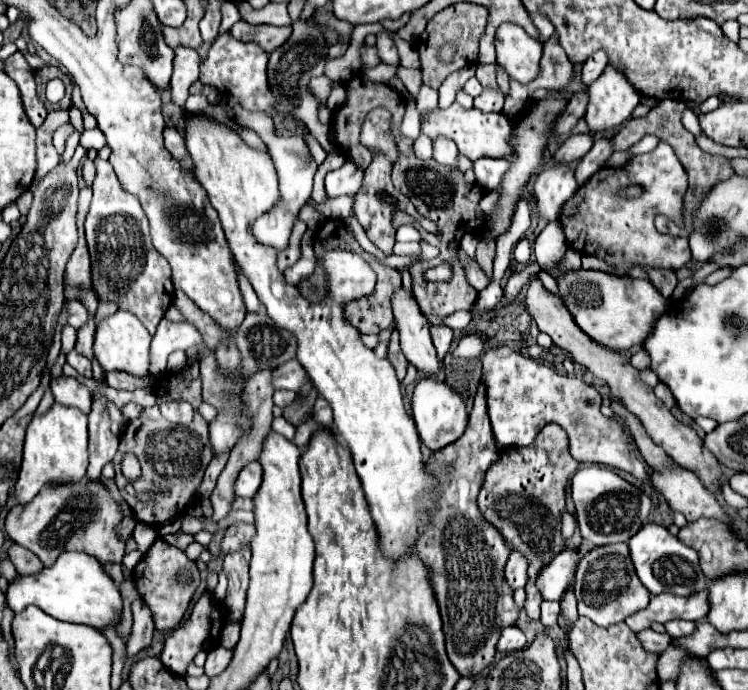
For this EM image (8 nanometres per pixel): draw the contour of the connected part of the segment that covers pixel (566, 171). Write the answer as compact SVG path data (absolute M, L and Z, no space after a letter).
M554 165L536 177L534 185L536 211L538 211L538 225L534 231L536 237L546 223L558 221L558 215L566 199L570 199L574 191L576 191L574 169L568 165Z

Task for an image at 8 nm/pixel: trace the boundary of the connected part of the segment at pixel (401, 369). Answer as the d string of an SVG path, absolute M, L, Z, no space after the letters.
M395 329L391 335L387 357L388 361L392 363L392 367L396 369L396 375L398 375L398 379L402 381L402 379L404 379L404 375L406 375L408 361L404 359L404 355L400 349L399 333L397 329Z

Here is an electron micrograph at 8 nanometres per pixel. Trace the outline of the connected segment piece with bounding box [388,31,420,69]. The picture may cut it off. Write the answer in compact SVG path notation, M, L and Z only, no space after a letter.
M388 31L388 33L390 33L390 37L394 39L394 43L396 43L396 47L398 47L400 65L402 65L402 67L408 67L408 69L420 69L418 51L416 51L410 43L406 43L404 39L400 39L396 33L392 33L392 31Z

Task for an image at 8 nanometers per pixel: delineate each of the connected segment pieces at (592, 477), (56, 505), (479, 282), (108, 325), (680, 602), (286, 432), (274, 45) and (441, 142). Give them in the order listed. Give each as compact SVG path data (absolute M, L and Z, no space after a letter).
M590 465L576 471L572 479L572 499L576 505L580 533L584 541L594 547L630 541L640 531L640 527L648 523L648 515L652 509L652 499L648 495L602 465Z
M82 479L72 485L60 485L60 487L46 487L42 489L28 505L16 505L10 509L6 517L6 533L12 537L14 543L30 549L40 557L44 567L52 565L56 557L64 551L82 551L86 555L96 557L100 563L122 563L124 557L124 541L116 537L116 527L122 519L120 507L114 503L110 493L104 489L104 485L90 483L88 479Z
M458 249L458 261L460 261L462 269L464 269L464 275L466 275L468 283L470 283L476 291L482 291L482 289L490 283L490 279L488 279L488 277L484 275L484 271L480 269L478 261L476 261L476 259L470 259L470 257L464 253L464 249Z
M116 311L114 315L102 319L96 325L94 337L94 355L106 371L126 371L136 377L148 377L148 349L150 349L150 333L146 327L136 319L136 315L128 311Z
M706 591L698 595L690 595L690 597L676 597L670 593L662 593L662 595L652 597L648 607L630 615L630 619L626 619L626 625L634 633L640 633L644 629L650 629L652 623L668 623L672 619L698 621L706 617L706 613L708 613L708 593Z
M283 416L274 418L271 428L284 435L290 441L293 441L295 438L296 427L289 423Z
M246 21L236 23L230 29L232 37L236 37L238 41L246 41L246 43L258 43L266 53L272 53L274 49L278 49L282 43L288 41L292 27L276 27L276 25L252 25Z
M438 137L434 141L434 159L438 163L446 163L446 165L458 167L458 147L450 139Z

